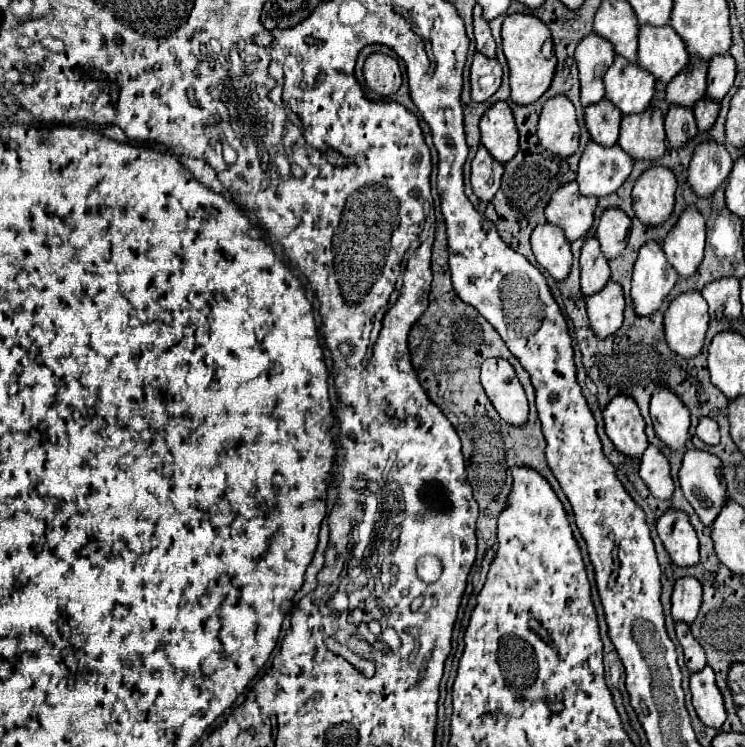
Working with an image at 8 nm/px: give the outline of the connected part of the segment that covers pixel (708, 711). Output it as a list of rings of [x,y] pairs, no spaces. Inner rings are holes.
[[[709,665],[691,675],[691,693],[693,693],[693,707],[707,727],[721,729],[727,719],[723,695],[715,685],[715,673]]]

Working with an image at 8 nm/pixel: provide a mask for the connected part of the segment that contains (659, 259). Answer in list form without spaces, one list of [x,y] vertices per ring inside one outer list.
[[[655,241],[645,243],[639,249],[631,279],[631,299],[635,313],[639,317],[649,317],[661,307],[675,283],[677,273],[673,273],[673,267],[665,261],[661,245]]]

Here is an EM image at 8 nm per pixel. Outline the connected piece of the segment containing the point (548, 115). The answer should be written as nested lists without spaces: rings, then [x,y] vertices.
[[[553,97],[543,105],[537,127],[539,143],[557,157],[569,157],[577,151],[579,125],[575,107],[567,97]]]

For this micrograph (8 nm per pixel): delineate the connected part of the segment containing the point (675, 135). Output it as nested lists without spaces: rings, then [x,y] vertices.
[[[671,107],[665,115],[665,133],[671,149],[681,149],[697,135],[697,125],[691,109]]]

